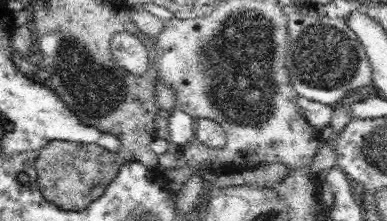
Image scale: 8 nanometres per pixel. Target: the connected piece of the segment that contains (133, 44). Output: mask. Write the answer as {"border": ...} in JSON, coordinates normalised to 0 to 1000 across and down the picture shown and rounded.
{"border":[[[305,145],[284,186],[295,271],[326,321],[367,344],[385,308],[382,226],[362,172],[336,145]]]}

